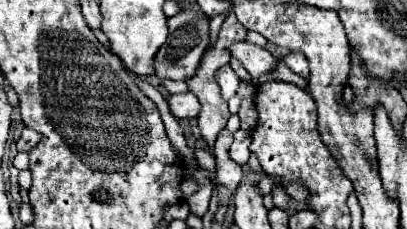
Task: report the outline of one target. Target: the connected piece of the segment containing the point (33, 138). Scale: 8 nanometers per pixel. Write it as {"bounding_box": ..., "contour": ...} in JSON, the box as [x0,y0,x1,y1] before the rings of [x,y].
{"bounding_box":[17,127,39,153],"contour":[[[25,127],[23,133],[21,133],[21,139],[17,141],[17,149],[27,153],[27,151],[33,149],[37,143],[39,143],[39,133],[37,133],[37,131],[31,131],[29,127]]]}

